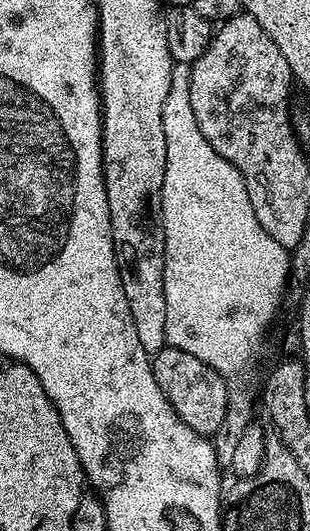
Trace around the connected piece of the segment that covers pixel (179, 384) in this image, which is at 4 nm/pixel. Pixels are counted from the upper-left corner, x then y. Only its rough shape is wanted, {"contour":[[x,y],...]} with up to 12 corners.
{"contour":[[172,347],[155,354],[155,383],[179,419],[216,434],[230,382]]}

